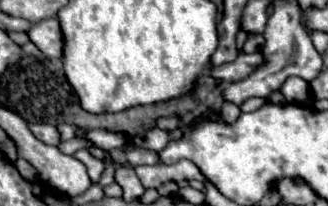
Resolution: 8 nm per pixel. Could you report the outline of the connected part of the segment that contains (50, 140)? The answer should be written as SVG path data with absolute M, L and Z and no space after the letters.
M31 125L29 129L39 141L43 141L47 145L55 145L57 147L61 143L61 135L59 135L59 129L55 125Z

